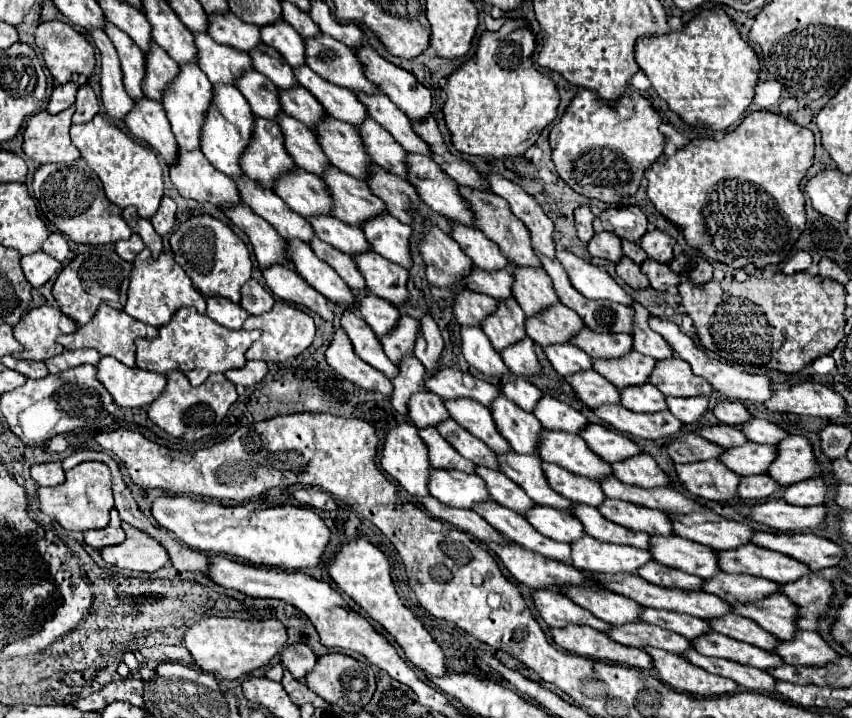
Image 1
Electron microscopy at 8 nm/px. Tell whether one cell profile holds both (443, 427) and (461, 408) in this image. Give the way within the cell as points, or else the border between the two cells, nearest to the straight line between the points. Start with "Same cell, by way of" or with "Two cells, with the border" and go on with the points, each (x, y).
Two cells, with the border (450, 418), (454, 418), (458, 425), (461, 425), (466, 431), (484, 441), (497, 454)

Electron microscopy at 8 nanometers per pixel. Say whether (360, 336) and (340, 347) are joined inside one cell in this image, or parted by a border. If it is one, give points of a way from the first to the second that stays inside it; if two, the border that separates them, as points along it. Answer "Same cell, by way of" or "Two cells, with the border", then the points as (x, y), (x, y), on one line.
Two cells, with the border (341, 328), (345, 331), (345, 336), (352, 342), (353, 352), (356, 352), (356, 355), (362, 361), (365, 361), (365, 364), (368, 364)

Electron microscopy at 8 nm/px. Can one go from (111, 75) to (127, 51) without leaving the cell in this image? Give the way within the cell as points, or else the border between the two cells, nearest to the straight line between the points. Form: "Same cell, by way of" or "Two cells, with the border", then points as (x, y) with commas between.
Two cells, with the border (104, 30), (104, 33), (108, 35), (109, 40), (112, 41), (118, 52), (125, 92), (134, 100)

